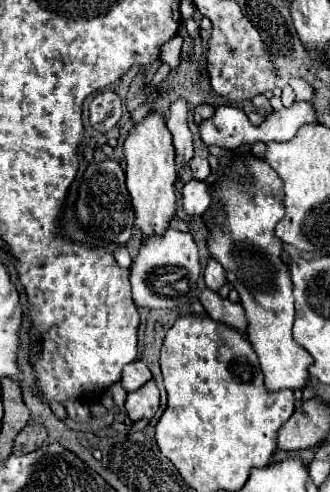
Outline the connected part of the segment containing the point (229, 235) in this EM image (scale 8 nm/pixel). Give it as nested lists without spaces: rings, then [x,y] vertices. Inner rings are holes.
[[[247,158],[245,164],[251,174],[249,184],[239,184],[237,180],[225,178],[219,188],[211,188],[215,202],[221,202],[227,210],[227,228],[223,232],[211,230],[207,240],[209,252],[227,274],[237,274],[227,276],[227,280],[239,292],[241,304],[247,312],[249,342],[259,356],[261,370],[265,374],[265,388],[269,392],[283,388],[303,390],[309,380],[309,366],[313,358],[291,336],[295,318],[291,278],[287,264],[279,258],[281,242],[273,234],[277,222],[285,214],[279,198],[281,180],[275,170],[265,166],[259,158]]]

